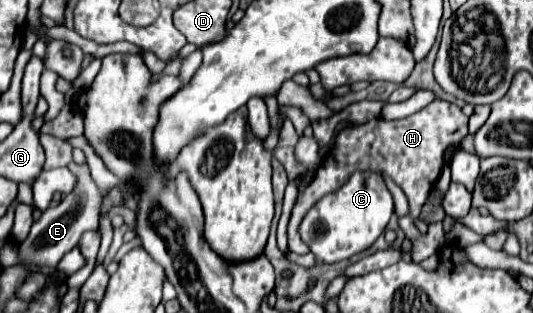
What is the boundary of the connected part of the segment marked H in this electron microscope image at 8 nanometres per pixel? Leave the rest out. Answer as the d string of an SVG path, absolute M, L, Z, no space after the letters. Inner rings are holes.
M431 102L421 112L415 112L413 116L401 118L401 120L383 120L373 118L367 124L357 124L353 128L345 128L335 142L335 148L331 154L321 162L315 180L297 194L297 202L291 210L291 218L287 224L287 236L289 236L289 250L307 254L309 248L299 238L299 222L303 220L303 214L325 194L333 192L341 184L347 182L349 174L355 170L373 170L373 172L385 172L393 178L393 182L405 192L409 200L411 214L407 218L399 218L399 226L409 236L409 240L415 240L419 236L419 230L413 226L413 220L421 214L423 204L427 202L427 196L431 188L435 186L441 168L443 168L443 152L453 140L463 140L467 136L467 116L463 116L461 108L451 102Z

